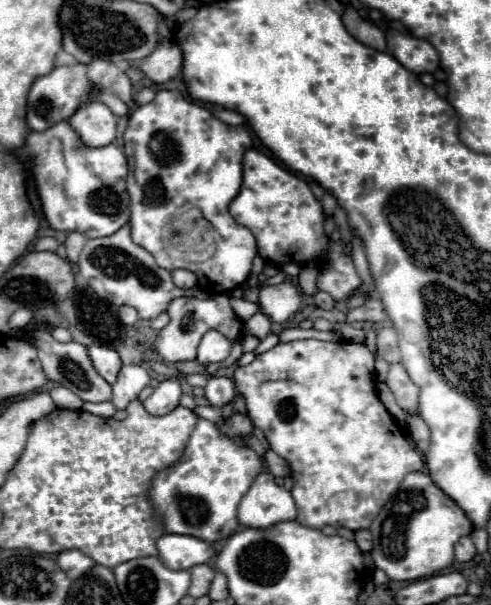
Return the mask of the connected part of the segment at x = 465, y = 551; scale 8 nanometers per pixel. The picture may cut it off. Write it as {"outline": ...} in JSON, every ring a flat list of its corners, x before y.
{"outline":[[463,537,459,539,459,543,455,545,455,559,459,563,465,563,465,561,471,561,475,557,475,545,469,537]]}

